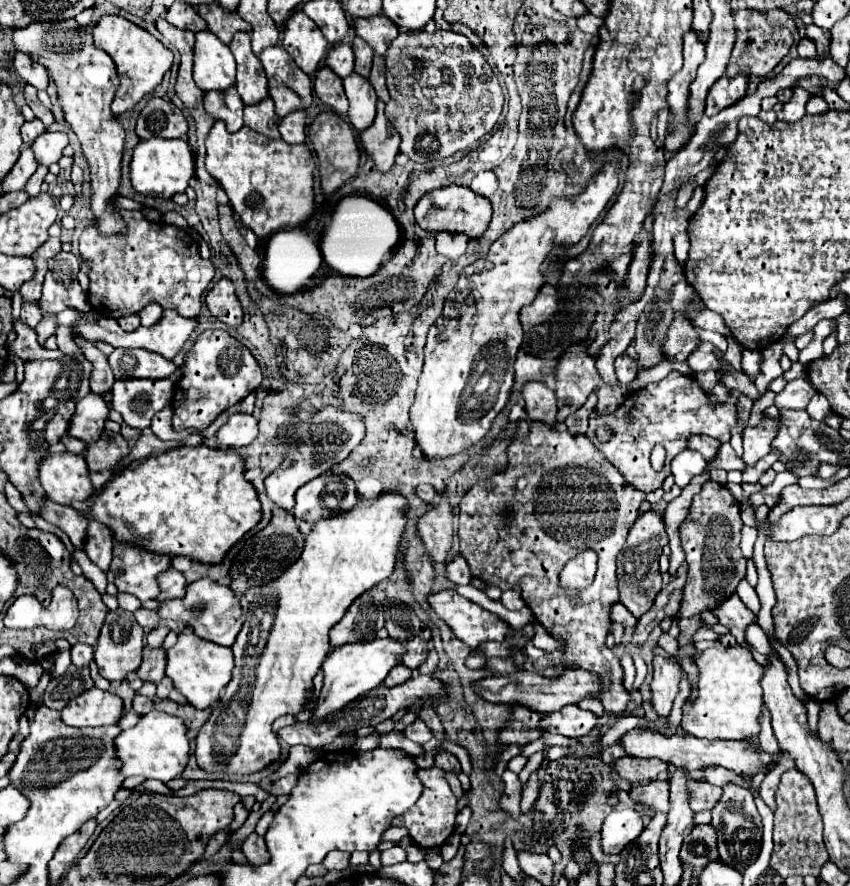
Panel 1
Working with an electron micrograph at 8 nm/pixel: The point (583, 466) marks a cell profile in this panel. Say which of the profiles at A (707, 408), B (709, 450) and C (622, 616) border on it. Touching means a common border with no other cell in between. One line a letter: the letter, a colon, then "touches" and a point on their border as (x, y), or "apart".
A: touches (613, 465)
B: apart
C: touches (611, 609)

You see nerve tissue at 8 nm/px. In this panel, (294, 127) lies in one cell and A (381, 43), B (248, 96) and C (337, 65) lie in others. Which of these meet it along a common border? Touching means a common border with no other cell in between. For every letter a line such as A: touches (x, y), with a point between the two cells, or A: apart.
A: apart
B: apart
C: apart

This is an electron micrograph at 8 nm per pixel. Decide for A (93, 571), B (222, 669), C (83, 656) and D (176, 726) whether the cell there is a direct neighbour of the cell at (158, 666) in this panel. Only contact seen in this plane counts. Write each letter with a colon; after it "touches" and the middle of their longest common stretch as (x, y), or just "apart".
A: apart
B: touches (165, 663)
C: apart
D: apart

